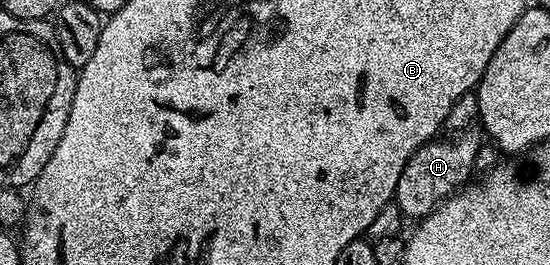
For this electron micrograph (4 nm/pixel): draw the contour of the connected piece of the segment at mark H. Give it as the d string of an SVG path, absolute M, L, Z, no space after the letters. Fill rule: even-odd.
M469 129L451 137L437 137L416 150L414 157L406 161L402 177L398 177L394 196L395 203L405 220L419 221L426 218L436 206L473 178L472 166L475 165L476 154L480 151L480 139L482 140L482 135L479 130Z

